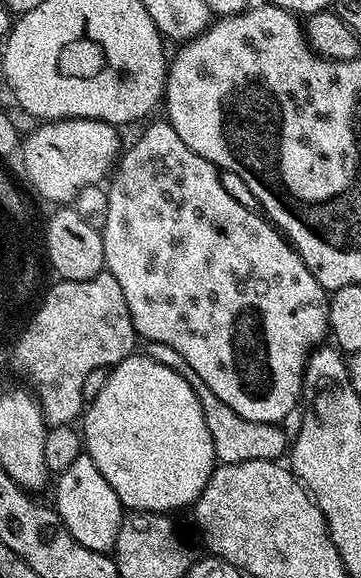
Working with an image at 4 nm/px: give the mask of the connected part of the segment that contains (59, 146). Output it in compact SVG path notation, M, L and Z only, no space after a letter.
M76 118L42 122L34 127L38 128L25 133L21 141L20 157L35 190L54 206L69 205L84 186L102 184L119 159L119 129L108 122Z

